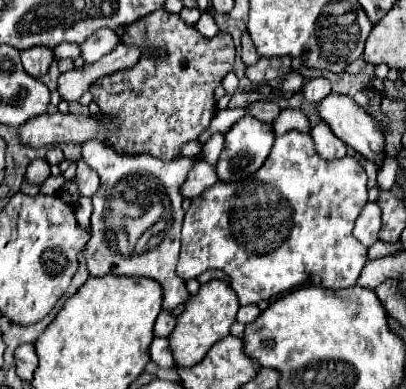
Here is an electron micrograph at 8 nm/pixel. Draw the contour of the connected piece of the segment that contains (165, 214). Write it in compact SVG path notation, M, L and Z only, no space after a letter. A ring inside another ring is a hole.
M89 141L81 145L81 159L99 175L101 185L99 191L93 195L93 215L91 215L91 229L93 235L85 247L89 275L137 275L137 277L151 277L163 285L163 309L175 309L179 303L189 299L189 291L185 281L177 275L177 261L179 261L179 235L183 225L183 193L181 185L187 179L189 171L193 169L195 157L177 157L171 161L157 159L149 153L129 155L117 153L115 149L99 143ZM117 183L131 183L131 191L143 191L143 213L151 207L161 207L159 217L153 225L149 225L137 239L129 239L129 231L123 227L123 215L109 209L111 193Z

